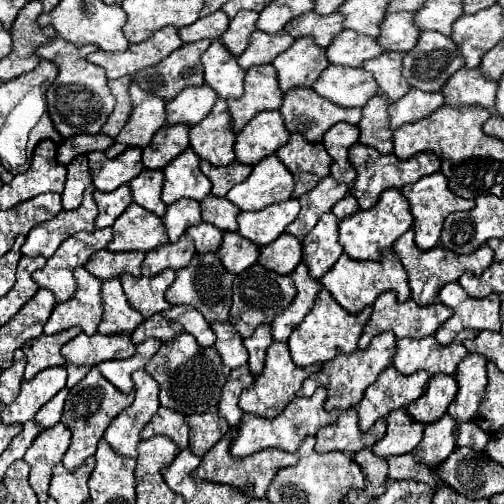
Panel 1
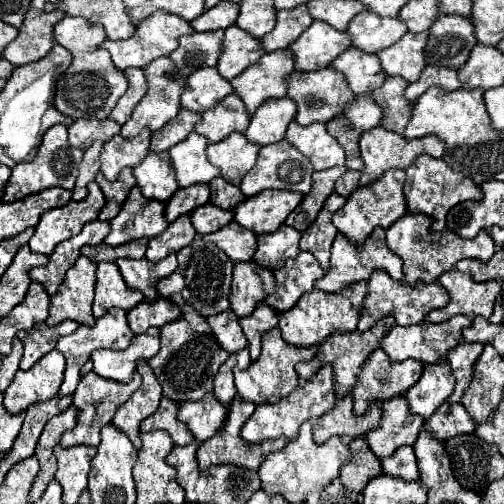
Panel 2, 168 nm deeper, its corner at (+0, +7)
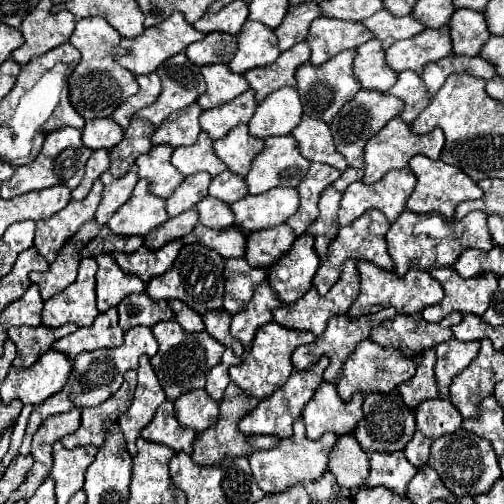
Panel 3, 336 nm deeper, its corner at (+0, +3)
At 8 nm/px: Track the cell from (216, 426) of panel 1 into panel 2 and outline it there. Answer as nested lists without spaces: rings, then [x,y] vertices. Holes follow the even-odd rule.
[[[212,393],[208,397],[202,397],[200,401],[184,401],[178,411],[178,419],[186,423],[186,427],[192,431],[196,441],[208,441],[214,437],[228,417],[228,409],[216,401]]]

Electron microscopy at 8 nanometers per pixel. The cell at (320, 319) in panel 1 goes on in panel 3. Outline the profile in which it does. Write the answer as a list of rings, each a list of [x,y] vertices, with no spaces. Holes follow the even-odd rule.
[[[346,261],[340,269],[340,277],[336,281],[336,285],[326,293],[320,295],[314,287],[300,297],[300,301],[294,301],[292,305],[280,305],[278,309],[274,309],[274,321],[280,323],[282,327],[288,329],[298,329],[298,331],[312,331],[316,337],[320,337],[326,329],[326,323],[332,315],[344,315],[348,311],[348,307],[352,305],[352,301],[356,301],[356,295],[360,293],[360,279],[358,279],[358,269],[356,269],[356,261]]]

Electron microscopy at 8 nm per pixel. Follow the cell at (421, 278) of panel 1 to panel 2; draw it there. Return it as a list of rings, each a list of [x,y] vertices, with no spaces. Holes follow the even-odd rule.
[[[412,213],[404,215],[402,219],[398,219],[386,231],[386,243],[404,261],[404,275],[406,275],[406,283],[410,287],[414,287],[418,281],[434,283],[442,273],[454,269],[456,263],[466,259],[466,257],[486,263],[496,251],[494,249],[494,241],[492,241],[492,237],[486,231],[480,231],[474,239],[462,239],[462,237],[458,237],[452,231],[432,233],[430,231],[430,219],[424,217],[424,215],[412,215]]]

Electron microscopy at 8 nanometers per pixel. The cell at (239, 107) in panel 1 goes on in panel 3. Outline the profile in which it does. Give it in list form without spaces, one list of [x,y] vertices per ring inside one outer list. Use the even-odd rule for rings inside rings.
[[[306,41],[294,45],[292,49],[280,53],[280,57],[266,67],[256,67],[244,73],[250,87],[256,91],[256,101],[264,101],[270,93],[284,85],[296,87],[296,69],[310,59],[310,47]]]

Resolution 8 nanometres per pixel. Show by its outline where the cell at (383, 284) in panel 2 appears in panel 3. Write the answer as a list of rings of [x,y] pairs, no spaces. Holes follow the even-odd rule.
[[[358,261],[356,267],[360,273],[360,293],[358,293],[356,301],[352,303],[352,307],[348,309],[350,319],[360,317],[362,309],[366,309],[366,307],[394,307],[398,313],[412,315],[412,313],[422,311],[428,305],[440,303],[444,297],[442,285],[436,279],[432,279],[428,271],[410,269],[404,277],[396,277],[394,271],[384,271],[368,261]]]

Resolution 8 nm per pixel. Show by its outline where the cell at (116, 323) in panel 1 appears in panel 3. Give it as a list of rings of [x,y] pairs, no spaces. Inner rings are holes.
[[[112,255],[96,257],[98,273],[96,273],[96,295],[98,295],[98,311],[104,313],[110,307],[118,307],[118,303],[130,293],[142,293],[144,283],[140,277],[124,273],[118,269]]]

